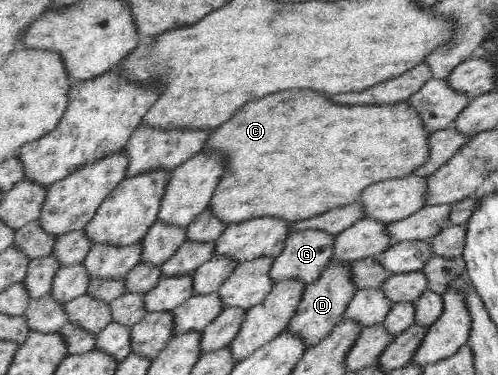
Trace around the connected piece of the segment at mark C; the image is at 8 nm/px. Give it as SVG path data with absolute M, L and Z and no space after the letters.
M286 90L282 94L272 94L272 96L260 98L258 102L246 104L246 108L242 108L236 118L230 118L230 122L218 126L216 132L210 136L210 142L200 150L200 152L226 150L226 154L228 154L226 157L230 158L230 166L226 170L226 176L220 178L222 182L218 182L218 186L216 186L212 198L210 198L208 208L219 220L222 220L227 225L258 217L274 217L284 219L289 223L313 218L328 210L358 201L362 190L372 186L372 184L390 180L391 178L402 178L406 174L410 174L412 170L420 168L430 158L430 151L428 151L428 136L430 135L426 131L426 127L424 127L422 117L406 101L372 106L340 106L340 104L330 102L328 96L324 96L320 92L314 92L314 90Z

